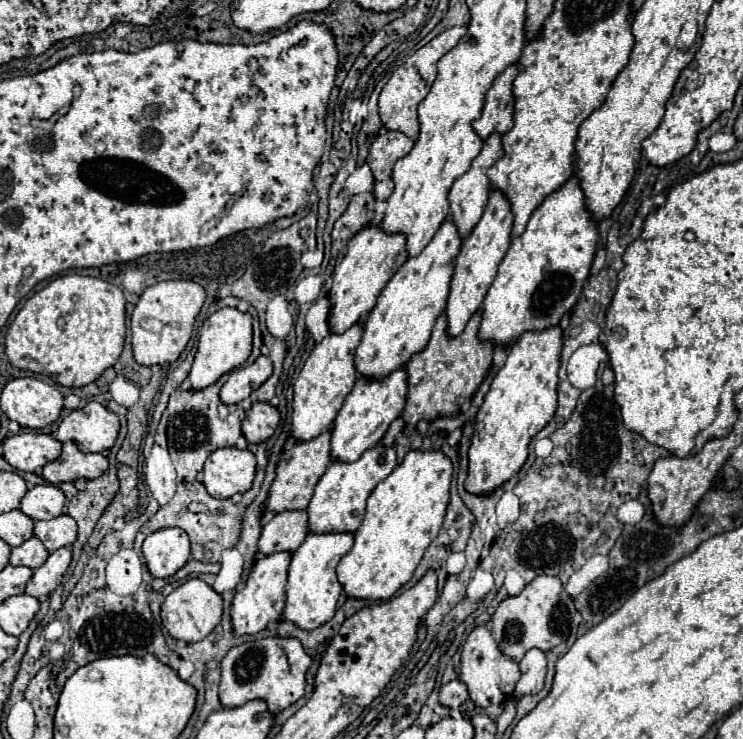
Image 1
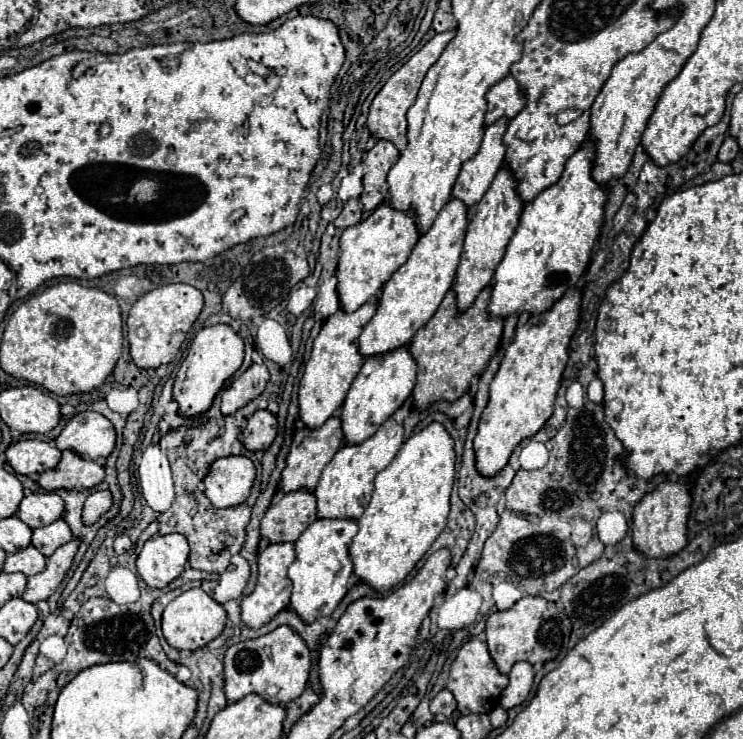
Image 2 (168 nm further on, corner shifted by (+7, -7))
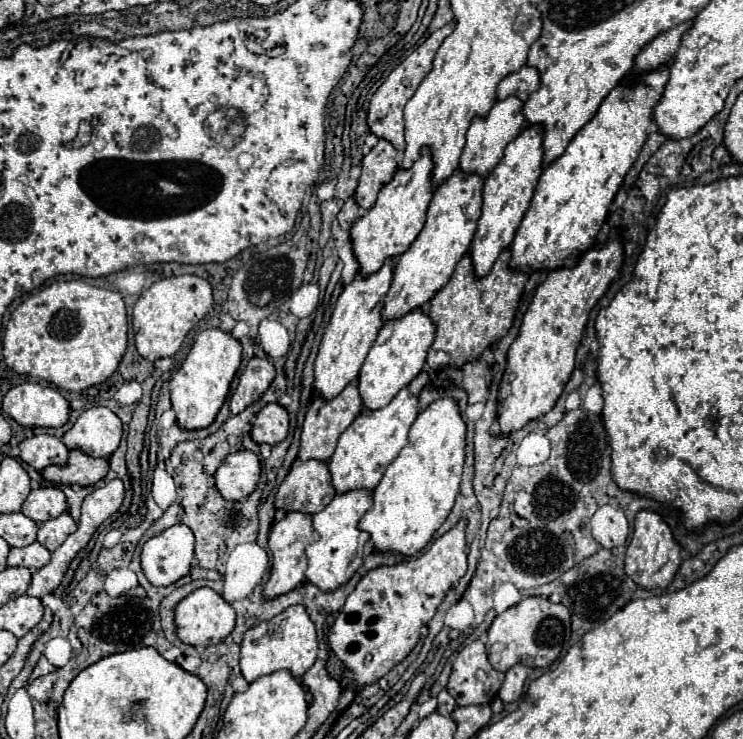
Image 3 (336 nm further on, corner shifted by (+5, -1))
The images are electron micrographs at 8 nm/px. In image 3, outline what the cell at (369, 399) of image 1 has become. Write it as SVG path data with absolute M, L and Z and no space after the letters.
M416 307L404 317L384 321L378 333L378 339L374 341L360 369L360 377L358 377L358 387L360 387L362 401L364 401L364 409L386 407L386 403L390 403L390 399L394 399L394 395L422 371L428 349L434 341L434 333L436 333L436 327L422 307Z

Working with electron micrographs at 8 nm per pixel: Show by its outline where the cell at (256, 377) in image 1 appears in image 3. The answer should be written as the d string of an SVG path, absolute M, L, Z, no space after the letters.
M266 357L250 359L244 373L240 375L236 393L230 399L230 411L234 415L244 411L248 405L258 401L266 393L272 381L274 381L274 365Z

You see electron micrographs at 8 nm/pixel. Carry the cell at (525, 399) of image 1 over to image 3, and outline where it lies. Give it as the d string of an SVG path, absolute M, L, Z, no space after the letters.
M612 231L602 247L584 251L574 267L552 269L542 285L538 285L528 311L524 313L520 333L508 351L508 365L502 383L510 385L510 395L498 403L500 433L506 435L524 427L530 419L548 413L558 401L564 385L574 371L574 357L592 307L606 293L612 281L620 277L624 249L618 231Z

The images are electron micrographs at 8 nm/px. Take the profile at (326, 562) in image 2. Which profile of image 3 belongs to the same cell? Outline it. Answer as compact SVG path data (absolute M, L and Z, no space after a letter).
M346 491L346 495L336 495L320 513L314 515L314 531L320 535L318 541L308 545L308 569L306 581L314 583L322 591L332 591L344 585L350 575L362 565L364 559L364 545L370 539L366 531L358 527L362 515L372 507L372 491Z

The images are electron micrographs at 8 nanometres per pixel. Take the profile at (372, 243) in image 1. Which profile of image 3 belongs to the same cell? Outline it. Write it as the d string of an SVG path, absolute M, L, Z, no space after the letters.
M422 147L420 159L410 169L398 169L392 181L378 193L374 207L352 225L352 243L354 243L354 255L360 263L360 273L370 275L378 271L386 257L402 255L418 237L420 229L426 223L426 209L434 193L432 169L434 161L430 149Z

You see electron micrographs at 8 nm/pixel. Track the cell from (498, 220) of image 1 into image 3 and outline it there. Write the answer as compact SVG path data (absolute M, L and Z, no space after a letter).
M528 125L512 143L508 143L508 147L504 149L504 157L488 173L488 177L484 181L482 217L478 221L478 229L474 233L474 241L470 247L470 257L472 257L474 271L478 277L486 275L492 269L500 251L512 243L516 229L530 205L534 187L540 179L542 159L544 159L542 125Z

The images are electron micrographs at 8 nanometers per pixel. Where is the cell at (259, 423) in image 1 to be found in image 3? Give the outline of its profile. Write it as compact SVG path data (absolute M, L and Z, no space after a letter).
M268 403L256 415L256 421L254 421L254 427L252 427L252 439L258 445L262 445L262 443L276 445L276 443L286 439L288 429L290 429L288 411L278 403Z

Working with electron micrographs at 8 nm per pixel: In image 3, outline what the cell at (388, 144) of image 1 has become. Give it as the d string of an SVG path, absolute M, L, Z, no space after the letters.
M378 139L378 145L362 159L362 175L354 193L356 203L362 209L370 209L376 203L378 191L392 179L398 169L396 149L386 139Z

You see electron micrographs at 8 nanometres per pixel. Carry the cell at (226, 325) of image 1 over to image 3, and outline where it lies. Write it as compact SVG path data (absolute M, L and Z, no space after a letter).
M206 329L196 337L180 371L170 381L172 409L176 411L176 421L182 429L198 431L214 423L220 407L226 401L230 383L240 367L240 357L242 345L222 329Z

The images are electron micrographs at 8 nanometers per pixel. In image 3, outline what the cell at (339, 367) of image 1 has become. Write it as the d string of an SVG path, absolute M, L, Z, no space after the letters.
M388 257L376 273L372 273L372 275L356 273L352 283L348 283L344 287L344 291L340 293L334 313L332 313L332 319L330 319L330 325L324 331L316 363L314 363L314 389L324 399L336 397L352 379L358 377L360 367L362 367L372 343L376 341L376 335L384 325L380 313L384 307L384 297L392 283L392 263L394 263L394 259Z

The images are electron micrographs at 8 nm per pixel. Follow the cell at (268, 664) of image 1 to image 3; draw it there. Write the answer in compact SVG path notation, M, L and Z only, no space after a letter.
M292 605L284 609L280 615L276 615L270 621L264 621L256 627L252 627L244 639L240 649L240 669L248 683L256 681L262 675L270 675L280 669L292 671L294 677L302 677L316 661L318 641L316 641L316 629L314 623L306 611L304 605Z

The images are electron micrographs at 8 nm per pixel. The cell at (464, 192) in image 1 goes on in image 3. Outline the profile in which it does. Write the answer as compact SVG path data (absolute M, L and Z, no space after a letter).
M510 95L502 101L496 101L494 107L484 115L484 117L474 117L468 131L466 131L466 145L464 145L464 151L462 151L462 157L460 157L460 167L468 173L478 173L482 177L486 177L496 165L498 161L502 159L504 155L504 147L514 141L522 129L524 129L524 113L522 113L522 107L524 103Z

